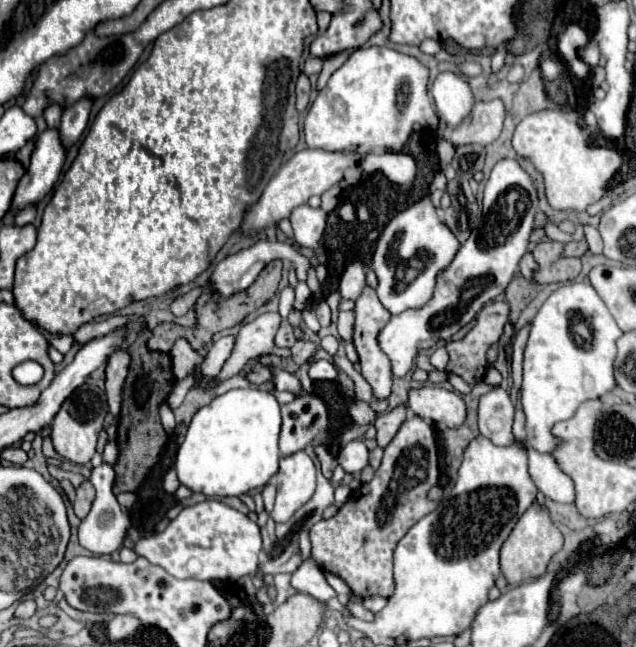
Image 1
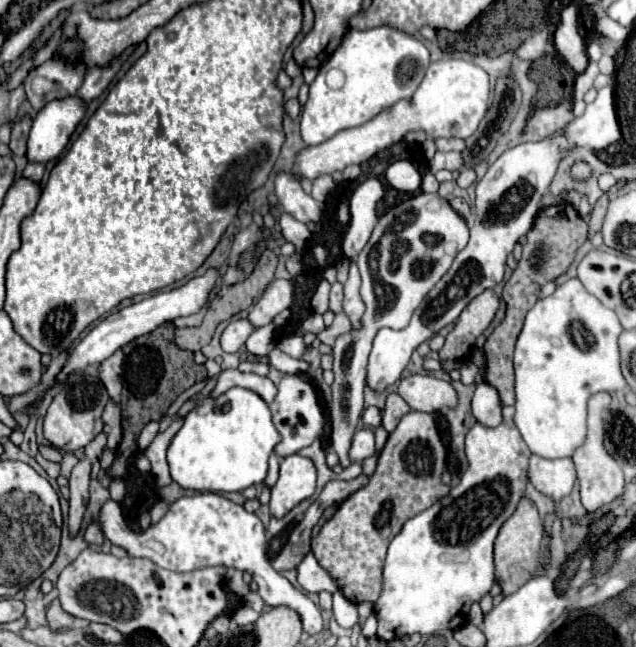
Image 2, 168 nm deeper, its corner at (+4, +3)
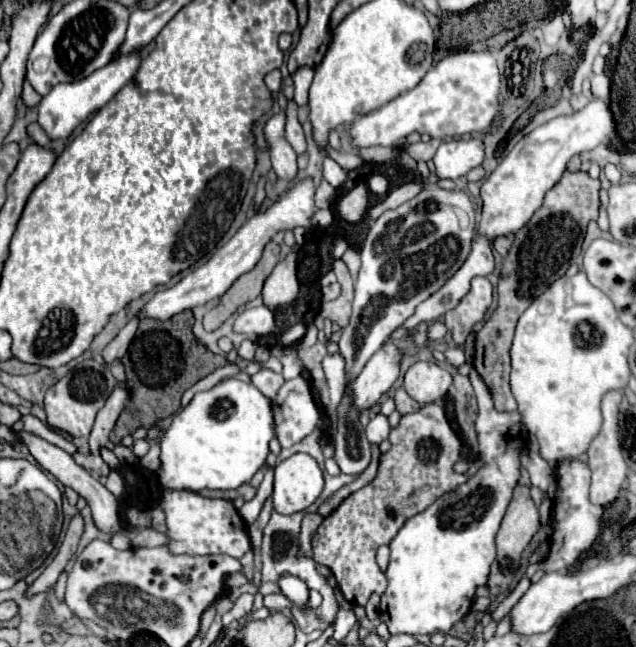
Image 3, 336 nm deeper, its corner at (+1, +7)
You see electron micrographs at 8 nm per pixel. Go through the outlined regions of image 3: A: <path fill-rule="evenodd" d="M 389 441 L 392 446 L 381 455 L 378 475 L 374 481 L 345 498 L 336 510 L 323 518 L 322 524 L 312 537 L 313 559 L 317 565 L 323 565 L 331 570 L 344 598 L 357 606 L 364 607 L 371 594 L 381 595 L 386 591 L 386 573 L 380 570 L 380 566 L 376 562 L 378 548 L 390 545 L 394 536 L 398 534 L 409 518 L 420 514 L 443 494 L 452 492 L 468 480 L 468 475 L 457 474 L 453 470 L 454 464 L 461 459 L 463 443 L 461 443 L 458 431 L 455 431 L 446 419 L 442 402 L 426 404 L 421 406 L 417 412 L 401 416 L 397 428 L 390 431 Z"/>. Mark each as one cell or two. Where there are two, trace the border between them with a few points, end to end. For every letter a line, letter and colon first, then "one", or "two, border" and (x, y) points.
A: one

